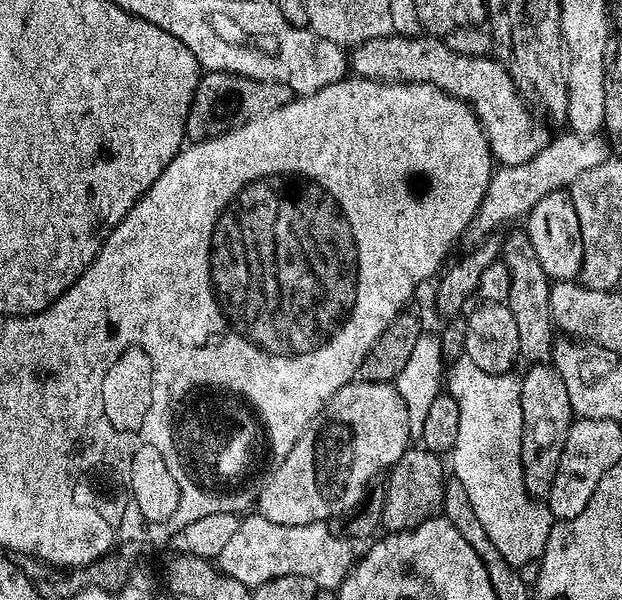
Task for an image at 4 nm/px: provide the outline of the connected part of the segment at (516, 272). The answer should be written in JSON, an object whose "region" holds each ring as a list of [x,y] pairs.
{"region":[[[527,230],[505,234],[503,241],[502,261],[506,269],[510,269],[510,297],[506,305],[510,313],[514,313],[514,325],[518,325],[520,356],[528,363],[547,362],[554,349],[551,343],[554,324],[550,313],[552,283],[542,265],[538,265],[538,253],[534,253],[534,245],[530,245]]]}

